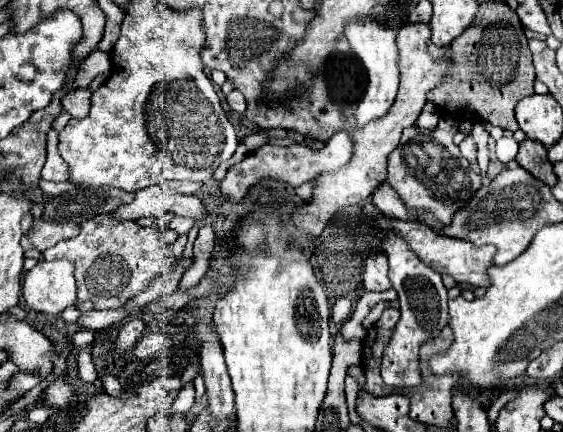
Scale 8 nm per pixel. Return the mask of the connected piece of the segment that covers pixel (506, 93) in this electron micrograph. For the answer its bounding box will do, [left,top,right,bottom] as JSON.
[427,44,535,132]

